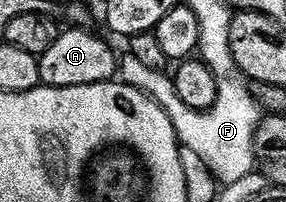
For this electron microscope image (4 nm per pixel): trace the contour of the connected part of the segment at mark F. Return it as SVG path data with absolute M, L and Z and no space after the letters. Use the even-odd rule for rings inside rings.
M219 49L213 58L213 70L215 78L219 80L217 101L212 107L198 111L177 97L177 89L170 74L148 69L146 65L141 65L141 61L130 57L120 58L117 63L117 75L122 82L143 91L157 105L161 105L180 144L195 150L220 184L235 183L238 179L245 178L250 173L251 166L257 163L253 137L261 118L261 107L252 88L247 88L248 84L240 78L241 72L228 51Z

